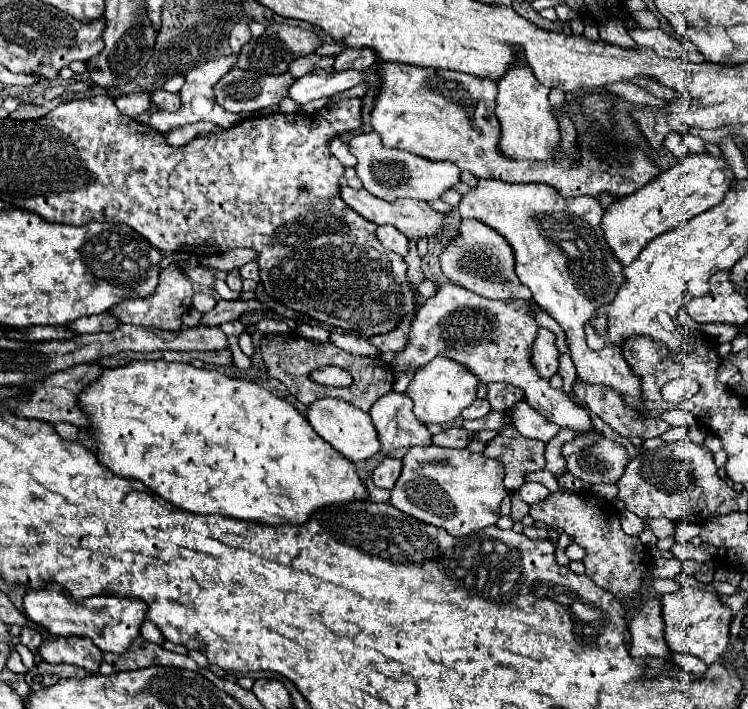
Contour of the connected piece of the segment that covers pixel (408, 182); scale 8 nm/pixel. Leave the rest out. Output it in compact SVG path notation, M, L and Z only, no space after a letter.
M374 132L358 134L350 142L350 152L358 158L356 174L362 180L364 188L382 198L382 200L396 200L396 198L414 198L414 200L436 200L442 192L452 188L460 182L460 168L450 162L432 162L412 152L384 148L380 138Z

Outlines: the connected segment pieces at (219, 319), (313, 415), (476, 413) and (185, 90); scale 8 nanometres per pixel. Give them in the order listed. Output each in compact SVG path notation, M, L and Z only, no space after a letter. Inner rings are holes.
M218 300L218 304L214 306L214 310L202 314L200 326L220 326L228 320L236 320L242 318L246 310L250 308L266 308L264 304L256 302L256 300L248 300L248 302L238 302L238 300Z
M322 398L316 400L314 404L308 406L306 418L310 422L310 426L326 440L330 442L344 458L352 460L352 462L360 462L366 458L372 458L376 452L380 452L380 442L378 442L378 434L376 428L372 426L372 420L366 412L360 412L358 408L354 408L352 404L346 404L344 400L336 400L336 398Z
M474 400L474 404L470 404L468 408L462 410L462 418L464 420L476 420L476 418L482 418L490 412L490 404L488 400Z
M230 54L230 56L218 56L216 60L208 60L208 62L200 64L198 68L190 70L186 74L186 84L180 90L182 106L174 114L170 112L170 124L168 124L168 112L156 112L156 114L150 114L150 126L156 128L158 132L168 132L174 126L182 126L182 124L190 124L190 122L198 122L198 120L208 120L208 122L212 122L212 124L216 124L220 128L232 128L234 124L238 124L242 120L242 116L240 114L232 114L232 112L226 112L224 108L220 108L218 102L214 100L214 94L212 94L212 86L226 72L230 72L234 64L236 64L236 56Z

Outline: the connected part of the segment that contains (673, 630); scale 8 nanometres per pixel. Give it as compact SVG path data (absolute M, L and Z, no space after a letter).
M680 588L678 592L664 594L662 598L662 618L664 618L664 638L670 650L692 654L700 660L706 662L706 666L714 664L716 660L722 658L730 636L730 622L732 622L732 612L728 606L720 602L720 598L712 592L696 590L696 588Z

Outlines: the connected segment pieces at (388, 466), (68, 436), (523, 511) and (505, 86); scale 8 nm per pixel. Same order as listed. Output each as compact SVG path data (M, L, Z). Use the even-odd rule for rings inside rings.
M386 458L374 472L372 472L372 478L374 478L374 484L378 488L394 488L398 476L402 472L402 462L398 458Z
M57 422L54 424L55 430L68 441L76 441L79 436L79 428L68 422Z
M512 496L512 520L514 522L522 522L522 518L524 516L528 516L528 504L526 502L522 502L520 498L516 498L516 496Z
M518 62L510 68L504 78L498 82L498 98L496 98L496 116L502 124L502 134L498 148L502 156L514 160L556 160L554 150L558 148L560 132L558 122L552 114L552 106L548 102L548 88L544 88L534 76L532 70Z

